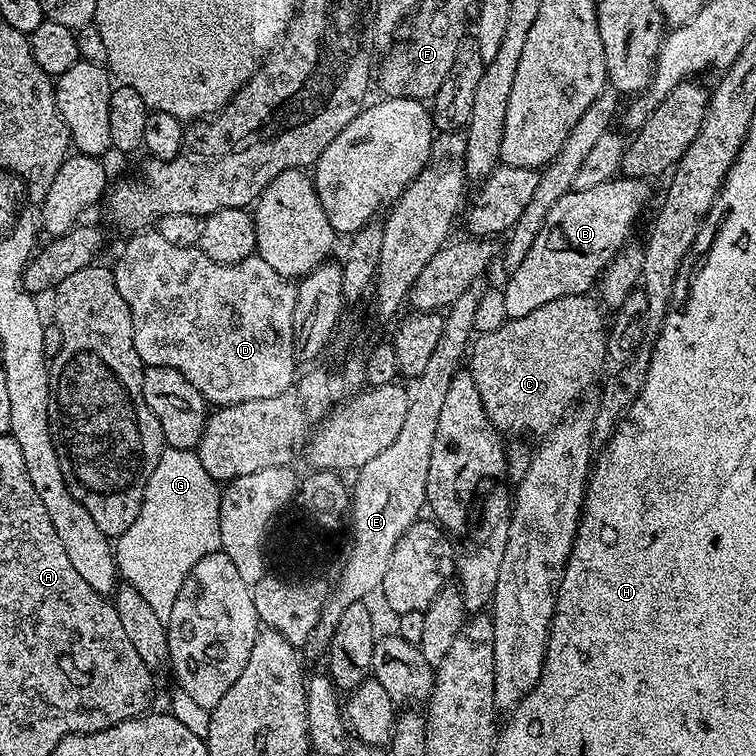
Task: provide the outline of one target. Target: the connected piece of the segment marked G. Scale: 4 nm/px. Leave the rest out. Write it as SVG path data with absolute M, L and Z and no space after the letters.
M165 447L163 454L158 458L158 466L154 466L154 470L150 474L150 478L146 482L146 490L142 498L142 510L138 510L138 518L134 518L134 526L130 526L130 530L126 530L115 541L114 551L116 554L116 566L119 575L123 581L130 586L134 586L134 590L138 590L138 594L142 594L142 598L146 598L146 602L150 602L150 607L154 609L154 614L158 614L158 618L164 621L170 618L170 614L174 610L174 602L178 598L178 590L182 590L182 582L186 582L186 578L190 574L190 570L194 570L194 566L202 558L206 558L211 552L220 548L220 493L221 485L214 478L210 478L210 474L206 474L202 462L198 458L195 450L190 448L169 448Z

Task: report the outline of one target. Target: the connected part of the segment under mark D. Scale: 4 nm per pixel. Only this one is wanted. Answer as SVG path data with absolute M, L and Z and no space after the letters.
M145 230L127 237L124 249L120 252L116 264L111 265L112 277L118 286L118 294L126 302L126 306L132 315L132 325L134 326L134 350L138 350L140 363L145 366L170 366L170 370L178 370L191 382L205 400L212 406L223 406L226 404L237 404L238 402L251 402L254 398L274 398L274 394L282 394L298 375L296 362L298 363L298 353L294 346L294 302L296 301L296 284L291 279L278 270L262 262L262 258L255 254L247 256L237 264L223 264L214 262L202 254L199 246L183 248L174 246L174 242L166 242L158 230Z

